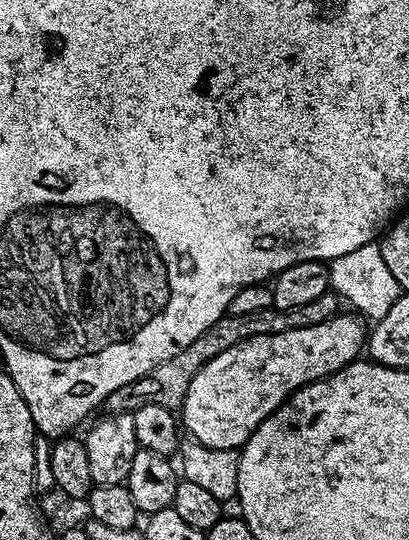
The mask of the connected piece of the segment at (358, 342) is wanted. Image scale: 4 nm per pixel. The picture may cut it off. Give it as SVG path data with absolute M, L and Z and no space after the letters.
M340 311L335 316L325 319L324 323L317 323L313 327L297 327L289 333L278 333L277 335L253 335L251 340L237 343L233 349L229 351L221 351L221 355L217 359L209 359L209 363L205 363L205 367L201 371L197 371L197 375L193 375L193 383L189 383L189 391L187 392L187 404L185 406L185 414L187 413L187 430L190 436L196 441L205 443L205 447L218 445L220 447L241 447L249 439L249 435L253 435L253 431L258 427L259 423L273 415L273 411L277 411L285 404L288 397L298 391L302 385L313 383L314 381L322 381L324 376L329 373L336 373L341 367L345 367L350 361L356 360L357 353L355 349L362 350L365 345L365 329L363 333L364 322L360 320L354 312Z

